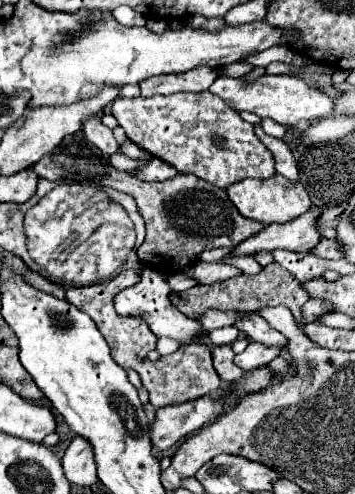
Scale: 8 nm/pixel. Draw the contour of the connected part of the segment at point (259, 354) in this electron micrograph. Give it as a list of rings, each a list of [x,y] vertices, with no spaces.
[[[250,342],[248,348],[242,354],[236,354],[234,360],[242,370],[248,372],[248,370],[256,370],[256,368],[272,362],[278,354],[280,354],[280,350],[276,350],[276,348],[268,348],[268,346]]]

